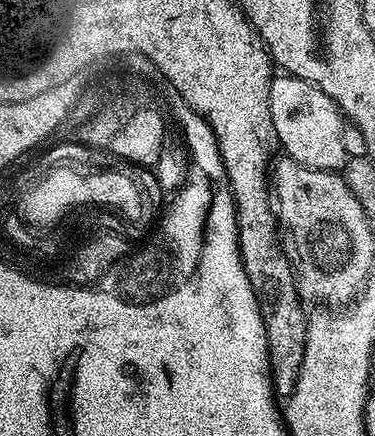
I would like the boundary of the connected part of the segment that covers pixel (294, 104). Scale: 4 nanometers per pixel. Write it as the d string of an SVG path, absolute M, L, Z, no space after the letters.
M286 73L274 76L269 91L269 109L276 140L288 158L315 170L344 168L348 160L343 149L345 121L339 107L319 86Z

